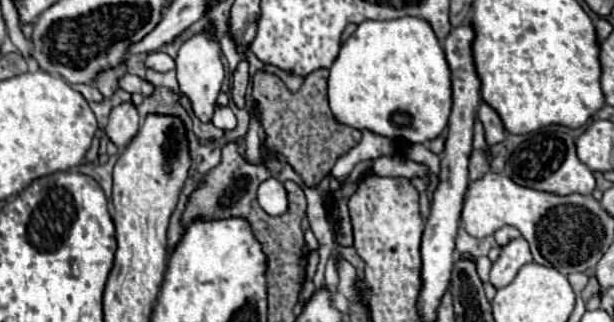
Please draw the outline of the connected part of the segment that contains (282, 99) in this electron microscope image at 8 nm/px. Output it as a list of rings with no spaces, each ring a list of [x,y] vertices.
[[[316,69],[306,75],[298,93],[290,93],[276,75],[258,71],[252,79],[252,111],[258,115],[268,135],[266,143],[274,153],[282,155],[310,187],[314,187],[334,167],[338,157],[346,155],[362,139],[358,129],[334,121],[326,97],[326,81],[328,69]]]

